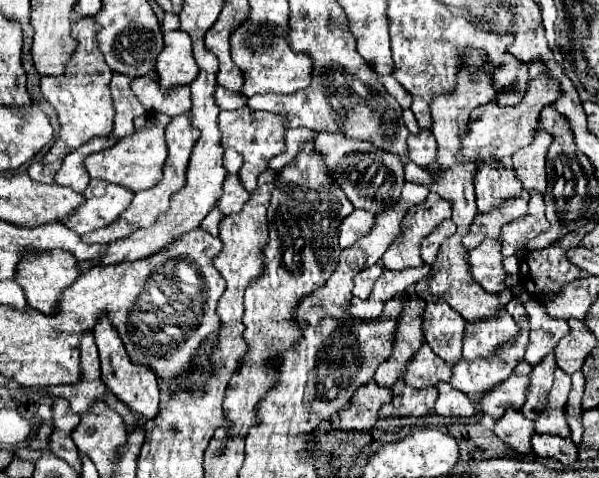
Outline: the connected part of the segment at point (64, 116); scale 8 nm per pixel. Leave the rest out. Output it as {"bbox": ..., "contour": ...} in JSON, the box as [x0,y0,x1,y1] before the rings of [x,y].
{"bbox":[40,16,114,164],"contour":[[[84,16],[80,20],[76,20],[74,24],[74,36],[78,38],[80,46],[74,52],[68,72],[62,78],[42,78],[40,88],[44,98],[52,104],[52,108],[58,112],[58,120],[60,120],[60,132],[58,138],[54,142],[54,146],[50,148],[50,152],[44,156],[44,162],[50,164],[56,158],[64,158],[66,154],[74,152],[78,146],[86,144],[88,140],[96,138],[96,136],[108,136],[114,128],[114,106],[112,106],[112,98],[110,98],[110,78],[112,78],[112,70],[110,66],[106,66],[102,52],[98,48],[98,22],[94,20],[94,16]]]}

